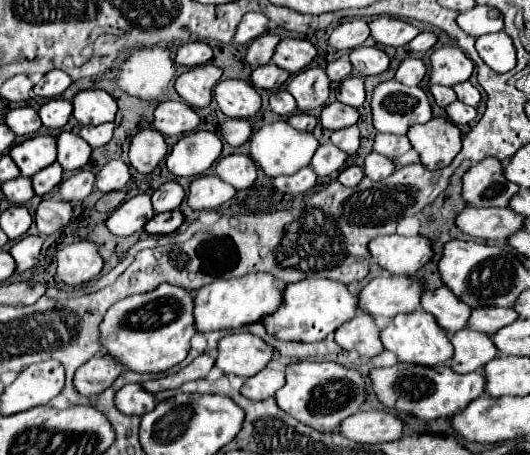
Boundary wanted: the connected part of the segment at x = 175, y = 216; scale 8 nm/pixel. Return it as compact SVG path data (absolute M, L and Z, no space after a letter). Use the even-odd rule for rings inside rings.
M181 210L155 214L149 220L149 224L145 226L145 232L149 232L149 234L171 234L171 232L175 232L183 224L183 220L185 220L185 216L183 216Z

